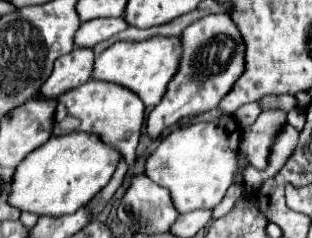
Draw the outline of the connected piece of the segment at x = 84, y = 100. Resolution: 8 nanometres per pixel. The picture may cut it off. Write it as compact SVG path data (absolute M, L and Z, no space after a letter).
M89 80L87 84L59 96L53 136L61 136L61 134L69 134L69 132L97 134L107 144L113 144L115 148L119 148L127 166L133 166L135 148L137 148L139 136L141 136L143 120L145 120L145 104L141 102L141 98L135 92L131 92L129 88L123 88L119 84L113 84L113 82Z

